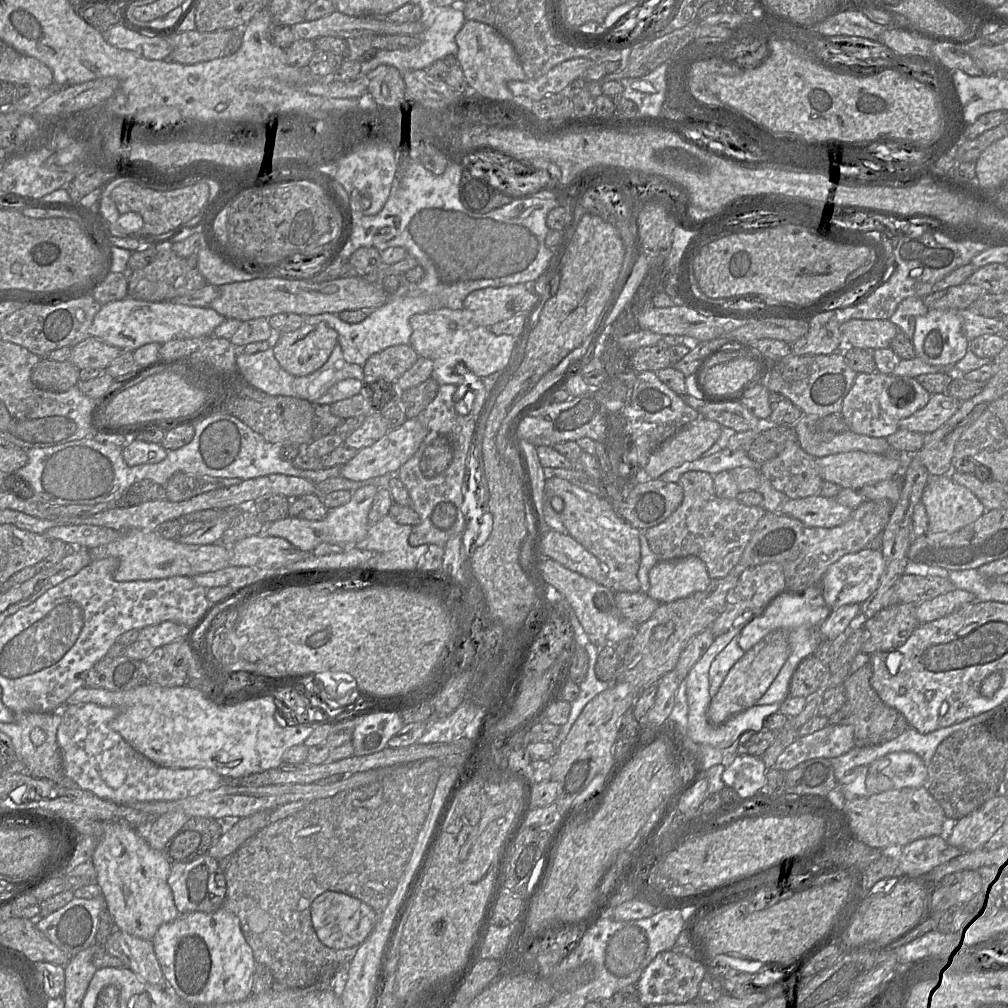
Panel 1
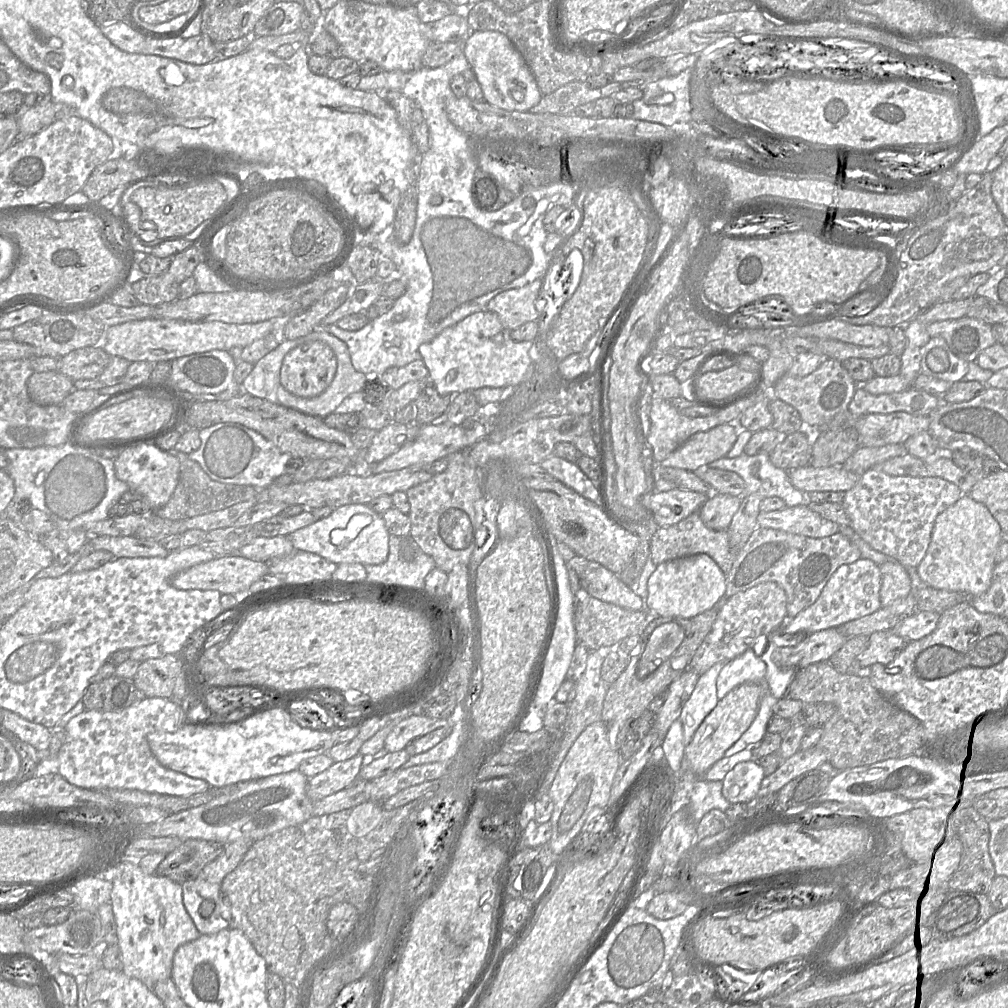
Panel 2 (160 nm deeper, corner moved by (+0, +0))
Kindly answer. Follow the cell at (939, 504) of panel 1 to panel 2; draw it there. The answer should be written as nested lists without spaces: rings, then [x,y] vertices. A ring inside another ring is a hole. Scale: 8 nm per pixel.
[[[968,494],[941,512],[935,519],[931,540],[917,573],[925,585],[977,597],[992,584],[996,552],[1003,532],[989,510]]]

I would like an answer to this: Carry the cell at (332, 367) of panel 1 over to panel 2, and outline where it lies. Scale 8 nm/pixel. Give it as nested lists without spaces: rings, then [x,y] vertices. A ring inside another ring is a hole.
[[[337,350],[337,371],[330,386],[320,395],[313,398],[302,398],[288,392],[282,385],[278,387],[278,403],[288,408],[317,416],[324,419],[336,411],[338,406],[349,395],[364,390],[369,377],[357,371],[352,363],[345,361],[345,370],[342,370],[343,360]]]

